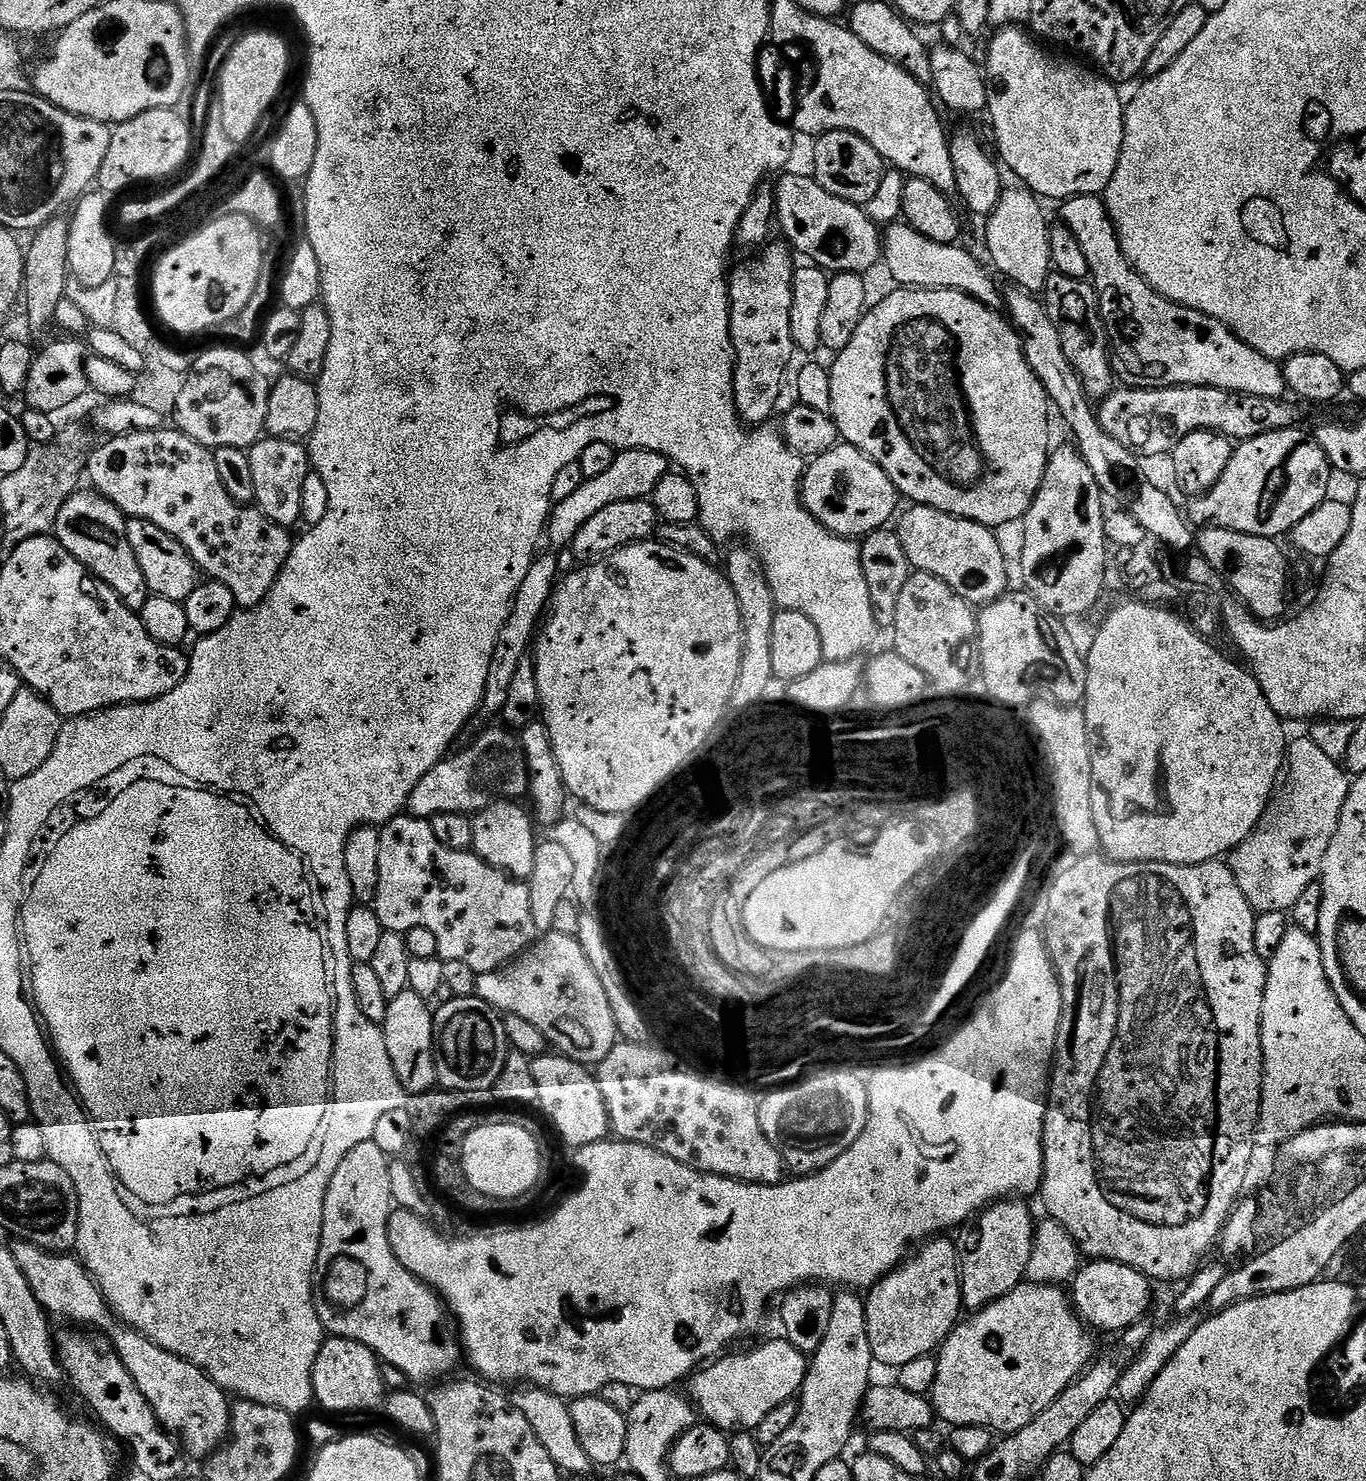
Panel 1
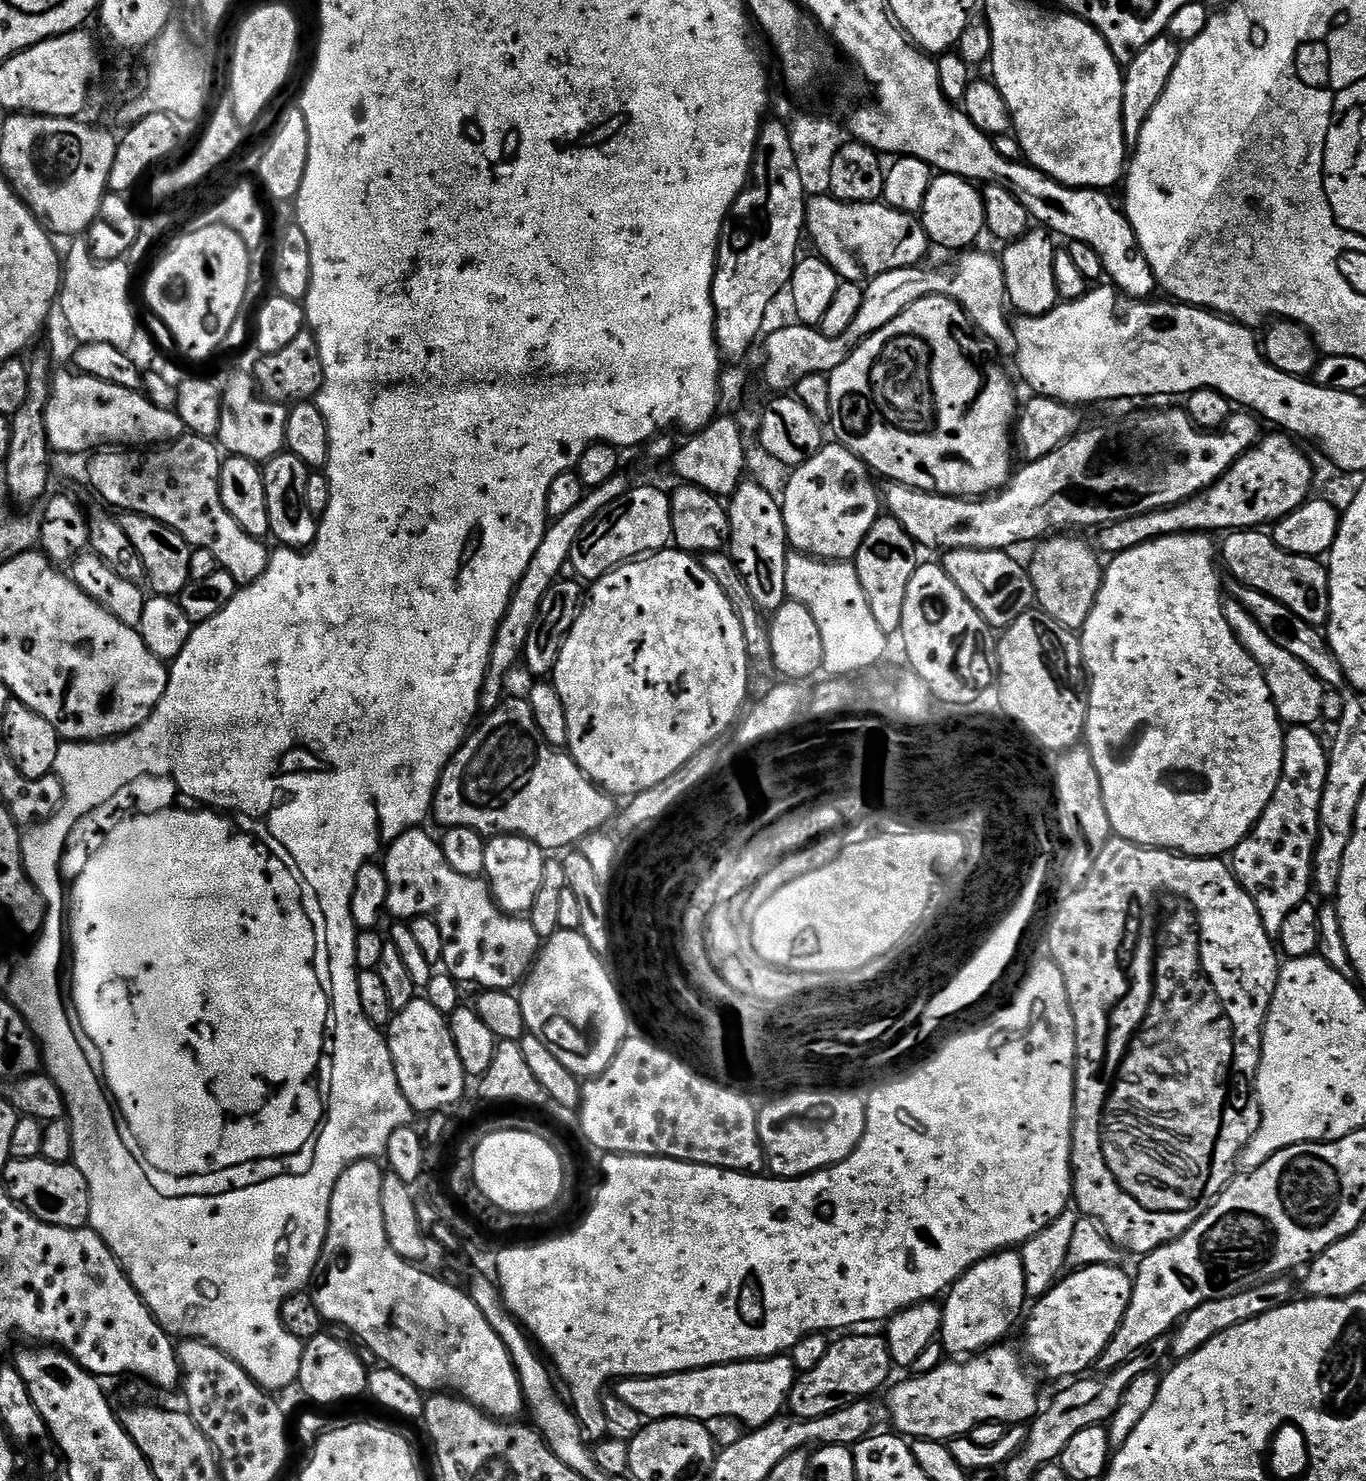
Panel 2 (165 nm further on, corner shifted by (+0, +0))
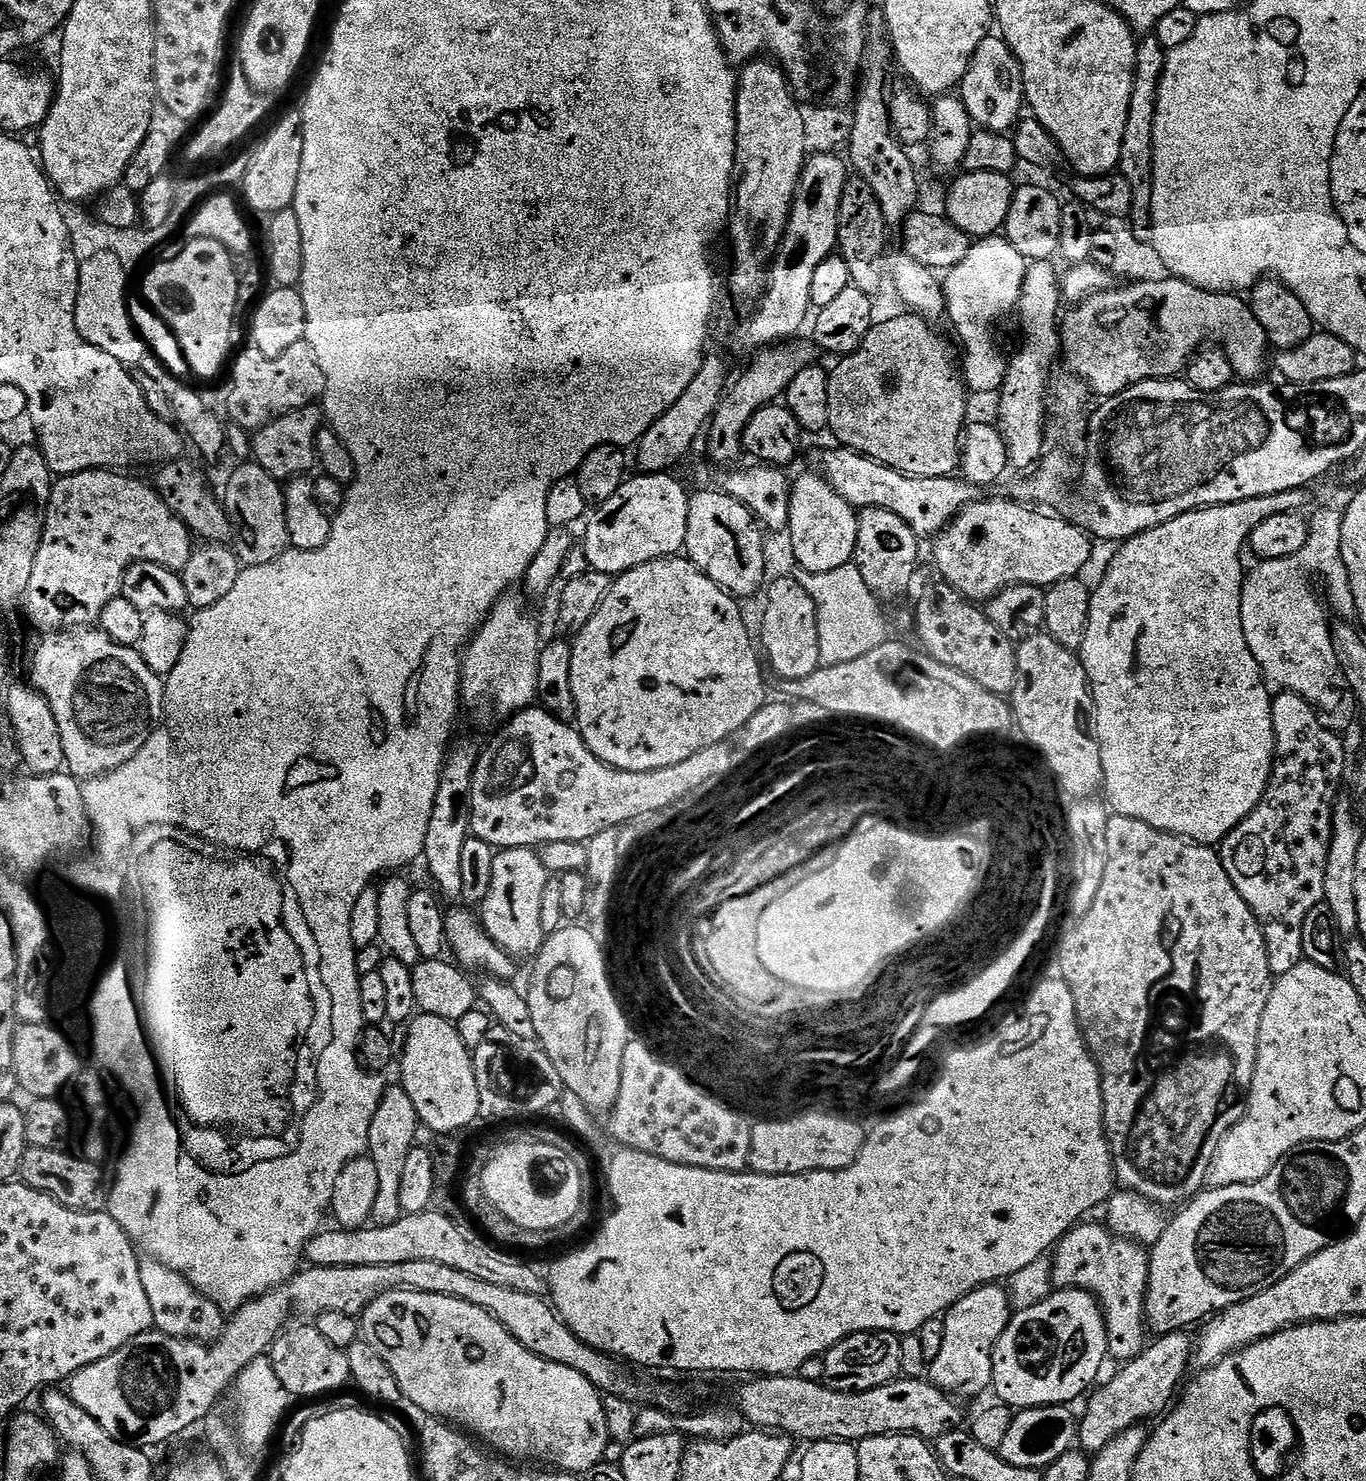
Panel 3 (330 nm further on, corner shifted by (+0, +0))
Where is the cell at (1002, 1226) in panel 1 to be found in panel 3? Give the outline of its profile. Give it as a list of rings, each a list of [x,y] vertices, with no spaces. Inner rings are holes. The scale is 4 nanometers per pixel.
[[[999,1283],[984,1284],[966,1294],[942,1317],[946,1334],[942,1337],[942,1350],[938,1358],[929,1363],[927,1379],[953,1398],[987,1393],[992,1386],[992,1351],[1013,1315],[1008,1289]]]

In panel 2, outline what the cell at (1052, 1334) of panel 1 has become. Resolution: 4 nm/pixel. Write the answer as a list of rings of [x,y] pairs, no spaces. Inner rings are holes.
[[[1001,1342],[959,1362],[941,1362],[924,1376],[913,1375],[912,1380],[893,1383],[892,1393],[888,1396],[888,1412],[896,1427],[893,1429],[912,1440],[947,1442],[955,1436],[971,1434],[974,1426],[986,1422],[1027,1425],[1041,1407],[1036,1397],[1036,1384],[1024,1369],[1022,1356],[1020,1361],[1019,1354],[1006,1345]]]

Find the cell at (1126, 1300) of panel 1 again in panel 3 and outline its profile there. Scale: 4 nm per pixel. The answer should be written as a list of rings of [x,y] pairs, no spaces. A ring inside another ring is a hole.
[[[1061,1288],[1038,1302],[1038,1306],[1019,1309],[1013,1315],[992,1351],[991,1391],[996,1392],[995,1399],[999,1403],[1013,1410],[1041,1408],[1047,1404],[1071,1405],[1072,1400],[1083,1397],[1097,1383],[1095,1380],[1104,1368],[1104,1360],[1108,1359],[1108,1331],[1100,1304],[1088,1292]]]

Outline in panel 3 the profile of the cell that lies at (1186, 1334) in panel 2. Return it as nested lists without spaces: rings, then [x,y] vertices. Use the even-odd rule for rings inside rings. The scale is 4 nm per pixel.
[[[1181,1330],[1167,1332],[1165,1336],[1153,1339],[1140,1355],[1121,1367],[1124,1368],[1121,1372],[1116,1372],[1109,1378],[1105,1388],[1097,1387],[1087,1397],[1088,1409],[1084,1416],[1082,1412],[1082,1419],[1078,1424],[1078,1444],[1083,1451],[1089,1454],[1098,1453],[1106,1446],[1106,1442],[1118,1438],[1122,1430],[1130,1430],[1130,1426],[1144,1424],[1151,1416],[1159,1417],[1169,1411],[1181,1387],[1180,1379],[1183,1378],[1188,1364],[1190,1368],[1194,1360],[1194,1340],[1188,1335],[1187,1331]]]

